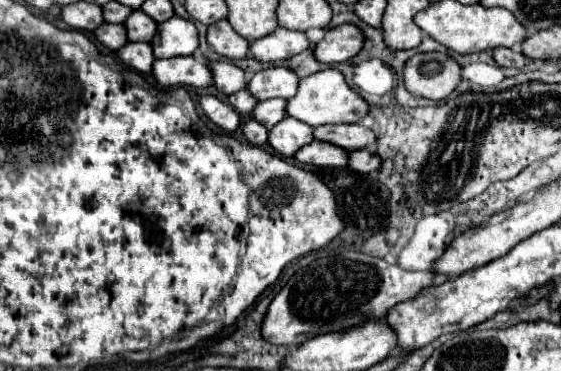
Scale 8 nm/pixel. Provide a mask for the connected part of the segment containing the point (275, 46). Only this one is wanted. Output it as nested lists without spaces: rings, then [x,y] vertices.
[[[277,27],[269,37],[253,41],[249,47],[249,51],[257,61],[267,61],[267,63],[285,61],[307,49],[309,49],[307,35],[285,29],[285,27]]]

